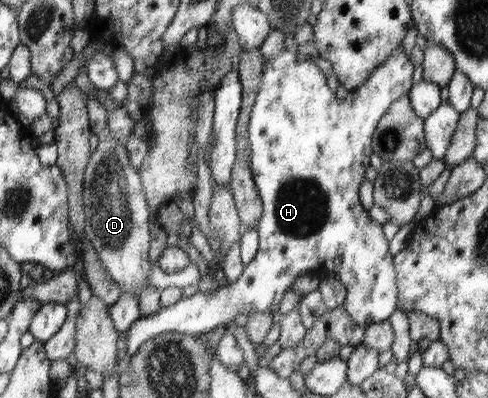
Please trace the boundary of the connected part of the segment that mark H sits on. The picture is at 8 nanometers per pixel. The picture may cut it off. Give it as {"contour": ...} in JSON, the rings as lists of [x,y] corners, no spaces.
{"contour":[[[284,45],[283,52],[279,56],[275,56],[271,60],[266,60],[264,65],[264,73],[262,74],[261,89],[258,91],[258,97],[254,101],[254,109],[250,113],[249,121],[249,138],[250,138],[250,168],[254,174],[254,182],[257,184],[258,195],[262,199],[262,218],[257,223],[257,232],[259,235],[259,251],[257,251],[256,257],[252,263],[242,268],[242,270],[234,276],[235,283],[225,286],[219,286],[216,292],[206,293],[203,290],[191,294],[189,297],[183,296],[177,303],[168,305],[155,310],[151,315],[143,315],[137,321],[133,322],[131,328],[124,333],[126,339],[125,353],[135,355],[142,346],[151,339],[167,334],[168,332],[178,332],[185,335],[200,335],[207,334],[215,329],[219,328],[224,323],[234,319],[236,315],[249,315],[250,313],[263,313],[277,311],[279,309],[279,303],[283,299],[283,293],[287,293],[291,289],[291,285],[297,281],[299,275],[303,273],[311,273],[311,271],[319,271],[321,277],[327,277],[327,273],[333,273],[333,277],[337,277],[337,281],[341,281],[345,286],[346,298],[343,302],[343,307],[348,311],[348,314],[362,326],[369,326],[374,323],[379,323],[385,320],[389,320],[389,315],[393,314],[393,311],[397,310],[397,285],[395,283],[395,269],[393,269],[394,260],[389,255],[389,241],[383,233],[383,225],[374,221],[373,217],[369,217],[367,209],[361,207],[359,203],[359,187],[363,183],[363,177],[365,177],[365,171],[369,169],[369,155],[373,153],[373,137],[375,130],[378,129],[378,123],[382,119],[383,115],[390,109],[391,104],[397,101],[400,97],[403,97],[412,88],[414,81],[412,80],[412,73],[414,72],[414,66],[409,60],[409,55],[406,56],[403,49],[394,51],[394,55],[388,61],[384,61],[382,65],[374,71],[366,79],[364,85],[360,85],[357,89],[352,89],[351,96],[346,100],[339,101],[335,97],[335,93],[327,86],[327,79],[323,74],[323,71],[317,66],[317,63],[308,55],[303,53],[296,53],[287,50]]]}

